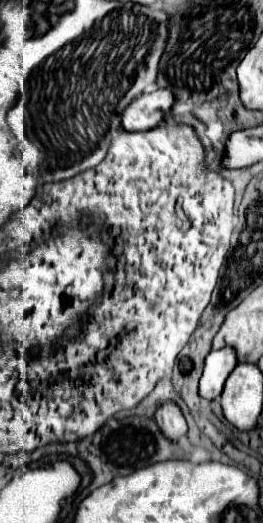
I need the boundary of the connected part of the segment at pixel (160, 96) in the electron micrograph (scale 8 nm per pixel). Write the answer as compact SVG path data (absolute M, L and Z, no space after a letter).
M159 88L151 94L141 94L127 106L127 112L123 112L123 128L131 132L151 130L165 120L173 106L175 94L167 92L167 88Z

